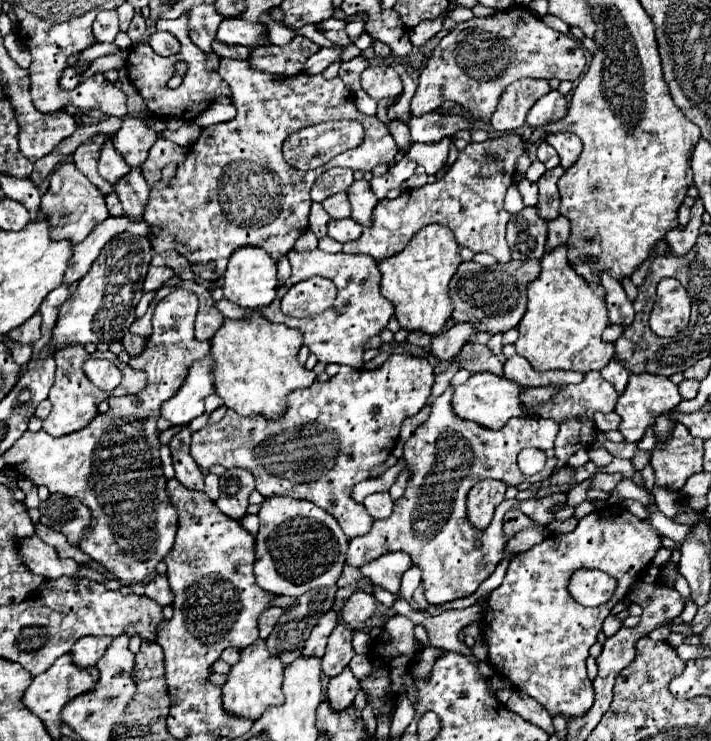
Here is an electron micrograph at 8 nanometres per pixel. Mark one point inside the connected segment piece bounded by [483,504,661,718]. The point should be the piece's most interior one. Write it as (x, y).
(538, 636)

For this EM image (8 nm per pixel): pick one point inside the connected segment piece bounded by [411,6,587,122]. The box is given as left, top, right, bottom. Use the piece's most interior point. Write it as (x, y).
(473, 64)

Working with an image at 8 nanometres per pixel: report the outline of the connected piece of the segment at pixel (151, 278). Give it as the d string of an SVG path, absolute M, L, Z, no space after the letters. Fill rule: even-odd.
M151 266L149 272L147 272L147 278L145 278L143 288L145 288L145 290L157 290L157 288L161 288L163 282L169 280L173 274L175 274L175 272L173 272L173 268L169 268L169 266L159 266L159 268Z

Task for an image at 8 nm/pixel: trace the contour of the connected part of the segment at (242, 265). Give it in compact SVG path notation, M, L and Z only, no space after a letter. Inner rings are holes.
M237 248L229 258L225 272L225 298L242 308L256 308L269 305L276 297L277 267L275 260L263 248Z

